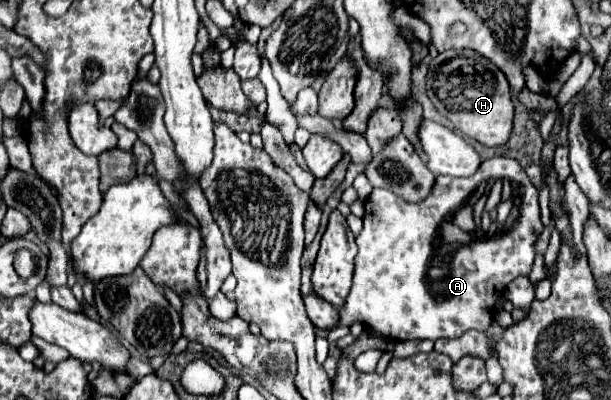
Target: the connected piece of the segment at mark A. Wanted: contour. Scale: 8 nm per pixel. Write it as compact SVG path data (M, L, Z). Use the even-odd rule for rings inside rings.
M494 156L484 160L470 178L444 178L446 176L438 176L430 196L418 204L410 204L384 188L372 190L364 204L364 228L356 236L358 256L354 284L346 304L340 308L340 326L360 322L394 342L436 342L438 338L458 338L466 330L486 332L500 298L500 284L530 274L534 264L534 242L538 240L534 232L542 232L542 222L538 212L538 190L518 160ZM496 180L508 180L512 186L514 222L508 222L500 236L472 240L460 246L454 252L456 256L436 258L440 222L454 220L456 226L467 232L467 220L474 221L473 205L469 203L488 195Z

